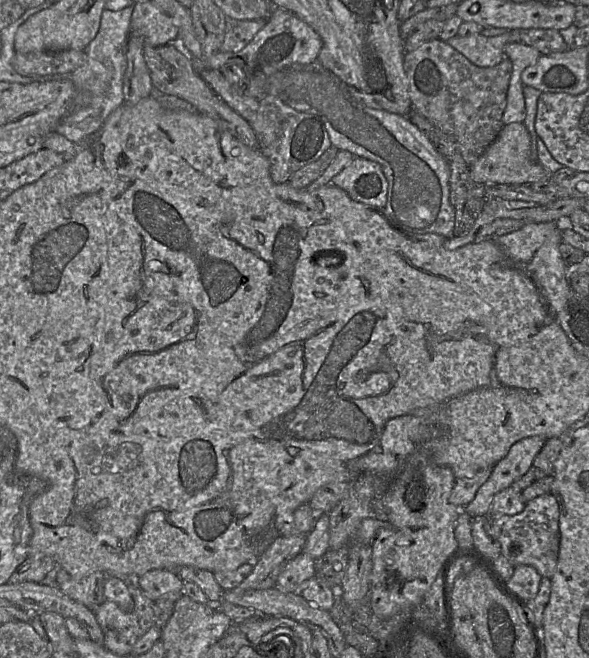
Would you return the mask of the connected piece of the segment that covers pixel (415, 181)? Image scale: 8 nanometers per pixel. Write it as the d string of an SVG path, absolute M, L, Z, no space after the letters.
M318 60L310 64L295 64L269 76L266 95L273 95L300 112L317 116L324 124L332 146L346 150L355 157L380 164L388 181L387 202L383 214L400 229L424 234L436 233L445 238L455 237L455 210L450 203L449 165L429 138L408 117L365 105L333 72Z

